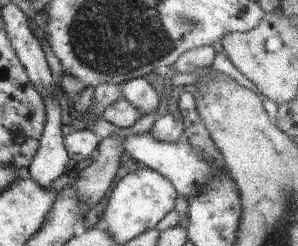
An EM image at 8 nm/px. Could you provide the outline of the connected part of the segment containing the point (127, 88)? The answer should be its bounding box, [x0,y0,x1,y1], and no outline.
[118,77,161,116]

